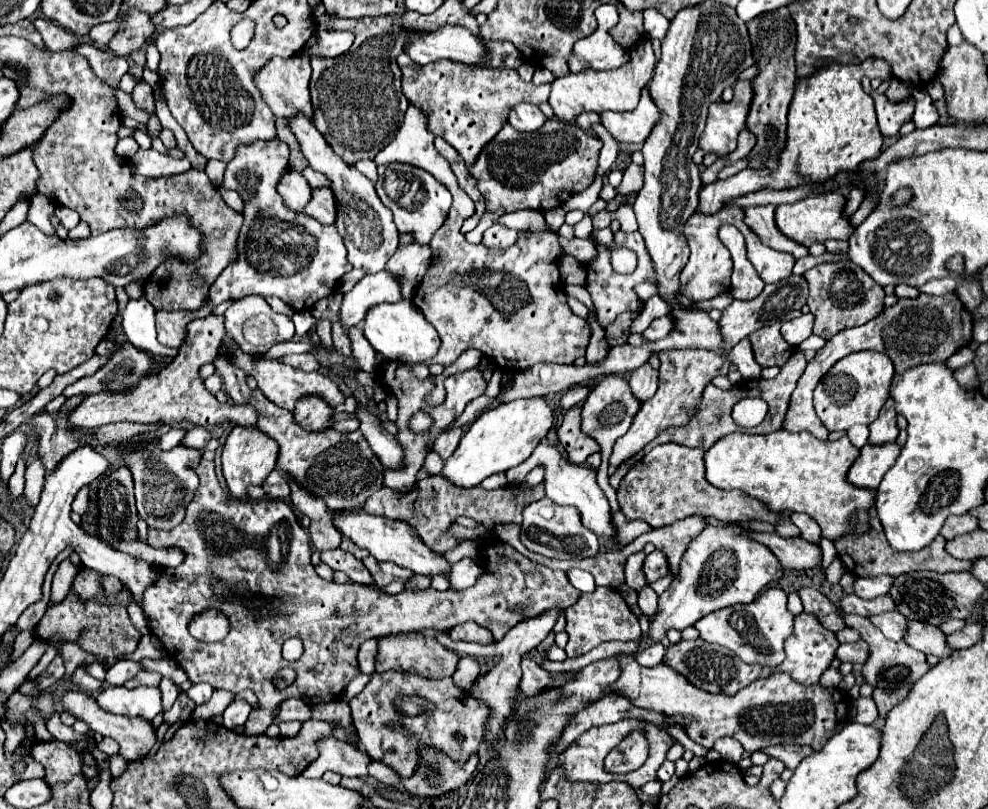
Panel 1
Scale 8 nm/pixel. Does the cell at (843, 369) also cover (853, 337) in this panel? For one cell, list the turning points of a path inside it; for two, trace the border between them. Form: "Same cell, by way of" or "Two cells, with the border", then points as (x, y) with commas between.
Two cells, with the border (813, 395), (818, 382), (824, 377), (824, 374), (838, 360), (845, 358), (848, 354), (861, 351), (878, 351), (888, 354), (889, 357)

